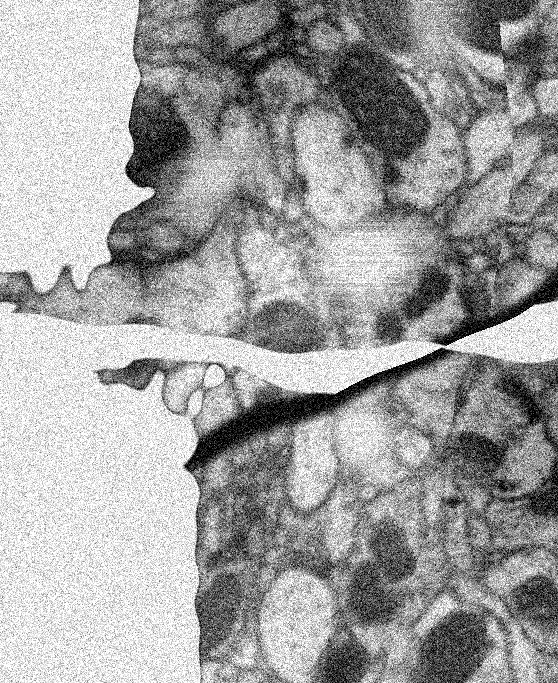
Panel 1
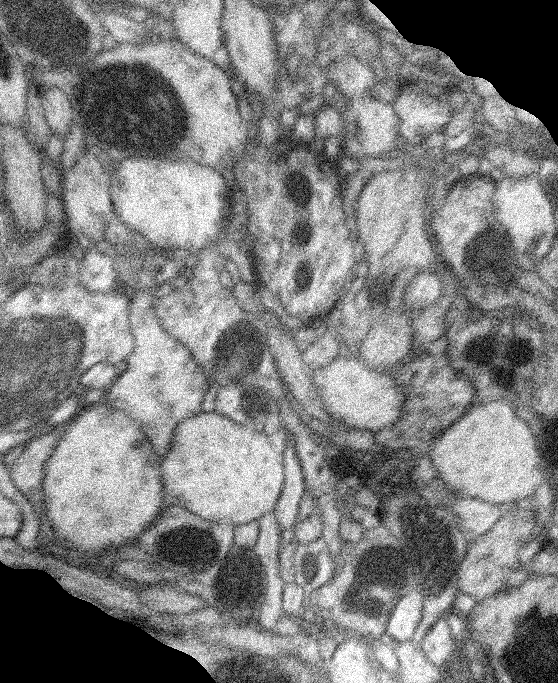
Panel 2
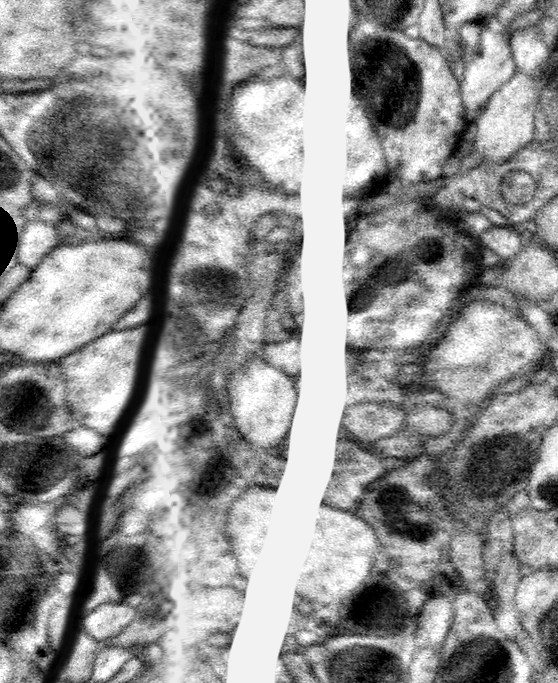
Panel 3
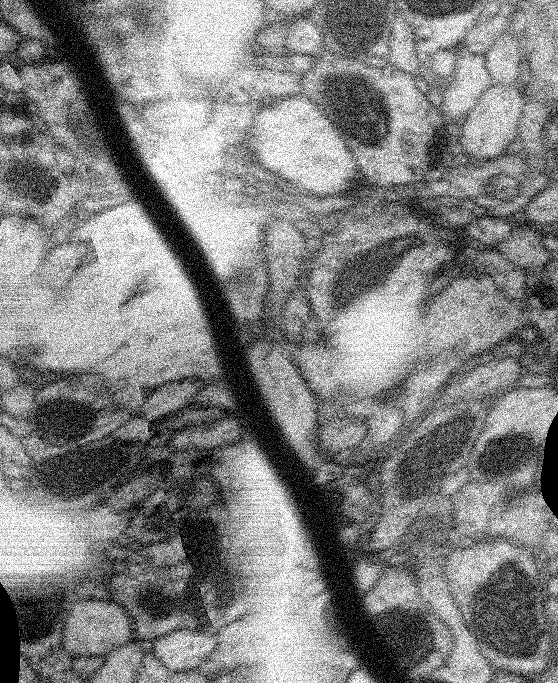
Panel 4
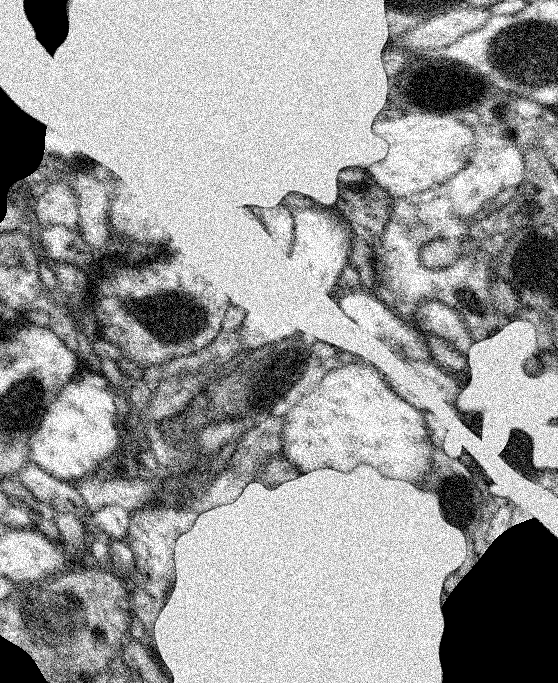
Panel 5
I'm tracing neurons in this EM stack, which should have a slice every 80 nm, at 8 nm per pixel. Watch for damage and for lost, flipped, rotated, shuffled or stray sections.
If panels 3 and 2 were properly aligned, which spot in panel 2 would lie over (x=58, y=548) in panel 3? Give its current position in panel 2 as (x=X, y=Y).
(x=300, y=625)

